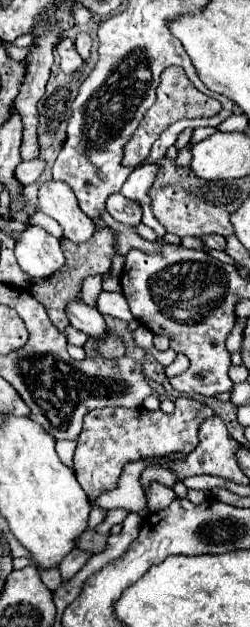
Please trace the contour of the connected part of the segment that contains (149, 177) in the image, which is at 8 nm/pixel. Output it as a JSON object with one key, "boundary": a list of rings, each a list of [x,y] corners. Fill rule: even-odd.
{"boundary":[[[145,164],[141,168],[135,168],[133,174],[127,178],[127,182],[123,184],[121,188],[121,194],[125,198],[133,198],[133,200],[139,200],[141,202],[141,210],[143,210],[143,224],[153,228],[157,234],[163,234],[165,228],[161,224],[157,224],[157,218],[153,214],[153,206],[151,206],[151,196],[149,196],[149,190],[153,186],[153,182],[157,180],[157,174],[159,174],[159,166],[155,164]]]}

